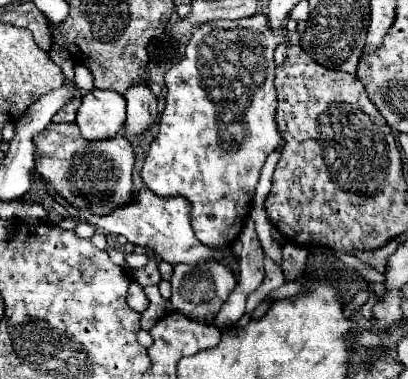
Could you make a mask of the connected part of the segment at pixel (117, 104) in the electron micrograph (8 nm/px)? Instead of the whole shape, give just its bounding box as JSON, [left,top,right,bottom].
[75,90,125,140]

